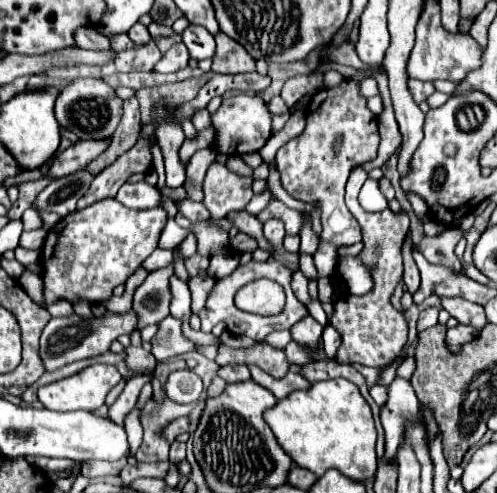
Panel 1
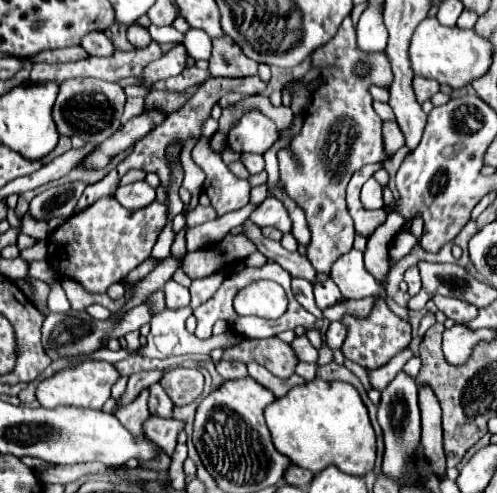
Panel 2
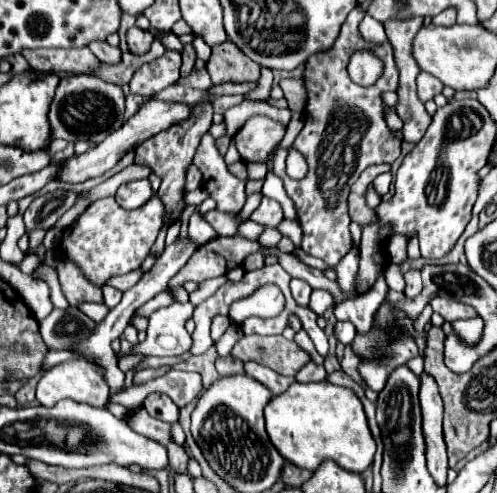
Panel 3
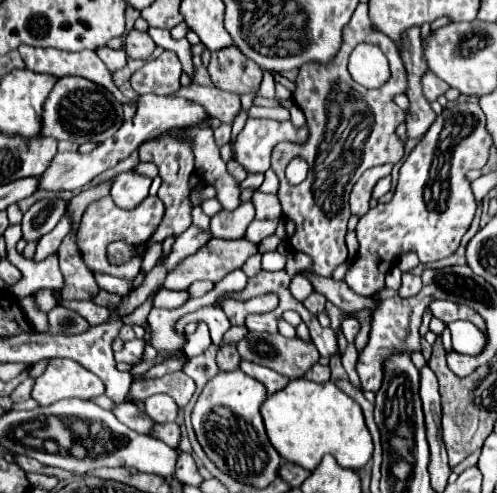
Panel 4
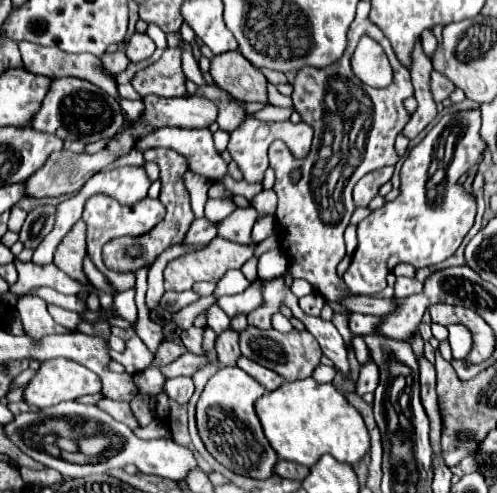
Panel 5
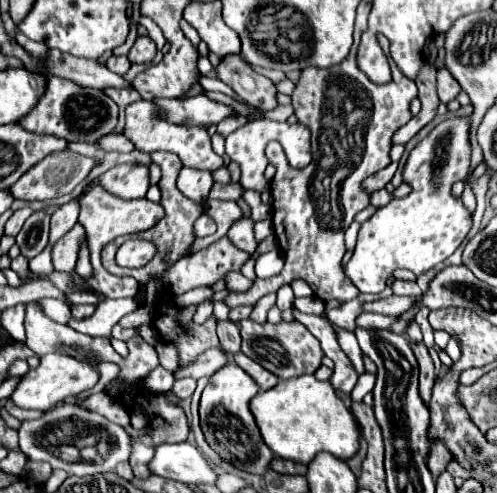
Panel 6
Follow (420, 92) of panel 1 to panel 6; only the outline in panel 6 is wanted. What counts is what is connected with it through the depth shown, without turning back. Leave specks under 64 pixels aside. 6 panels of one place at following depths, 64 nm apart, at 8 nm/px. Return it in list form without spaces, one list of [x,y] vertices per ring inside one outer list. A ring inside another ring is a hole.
[[[438,70],[438,96],[440,102],[448,104],[450,100],[454,100],[460,94],[460,84],[456,82],[456,78],[448,72],[448,70]]]

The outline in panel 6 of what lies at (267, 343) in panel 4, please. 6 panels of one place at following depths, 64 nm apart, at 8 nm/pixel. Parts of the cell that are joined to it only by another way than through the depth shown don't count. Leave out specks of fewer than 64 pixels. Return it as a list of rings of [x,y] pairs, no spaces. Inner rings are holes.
[[[246,318],[240,322],[240,326],[242,326],[242,352],[260,366],[264,366],[266,370],[274,372],[274,376],[278,376],[280,380],[288,380],[302,374],[314,374],[320,368],[320,360],[324,356],[320,342],[298,320],[292,322],[282,320],[280,324],[272,322],[256,324],[254,320]]]

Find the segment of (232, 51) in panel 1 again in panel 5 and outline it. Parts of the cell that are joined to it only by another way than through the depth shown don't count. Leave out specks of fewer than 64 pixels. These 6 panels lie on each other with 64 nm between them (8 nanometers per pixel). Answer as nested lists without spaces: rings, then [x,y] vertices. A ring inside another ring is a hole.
[[[224,52],[214,56],[210,72],[214,82],[232,98],[268,104],[268,80],[258,68],[248,64],[240,52]]]

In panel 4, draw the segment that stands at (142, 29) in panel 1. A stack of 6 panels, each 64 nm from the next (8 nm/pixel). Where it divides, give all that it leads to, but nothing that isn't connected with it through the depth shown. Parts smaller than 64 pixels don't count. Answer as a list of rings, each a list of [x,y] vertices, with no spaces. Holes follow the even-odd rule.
[[[132,30],[128,36],[126,36],[126,42],[124,42],[124,50],[130,58],[150,58],[150,54],[154,52],[156,44],[154,40],[148,36],[148,32],[138,32],[138,30]]]

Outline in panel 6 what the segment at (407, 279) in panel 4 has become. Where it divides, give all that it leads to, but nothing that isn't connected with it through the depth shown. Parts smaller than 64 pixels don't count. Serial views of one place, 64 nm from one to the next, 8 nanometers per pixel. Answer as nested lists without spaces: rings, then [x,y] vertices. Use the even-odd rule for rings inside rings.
[[[396,280],[392,284],[392,292],[396,296],[416,296],[416,298],[422,294],[416,282],[404,282],[404,280]]]

